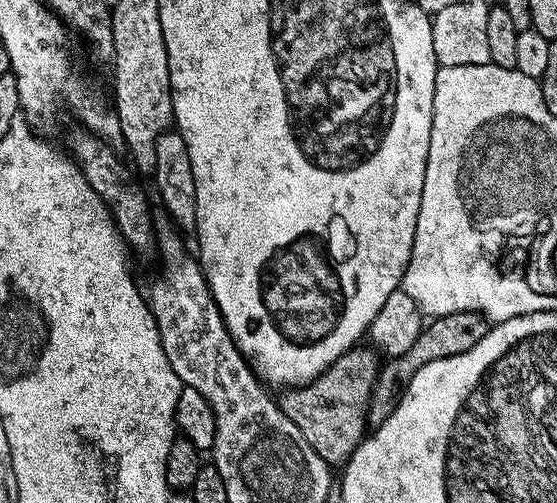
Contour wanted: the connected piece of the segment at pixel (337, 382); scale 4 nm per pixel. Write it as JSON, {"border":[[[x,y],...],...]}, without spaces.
{"border":[[[363,348],[350,349],[317,379],[307,385],[284,388],[283,397],[278,398],[280,409],[297,423],[297,431],[305,435],[309,447],[313,447],[313,451],[332,467],[346,465],[369,429],[367,405],[371,401],[371,389],[379,377],[381,360],[374,348]]]}

